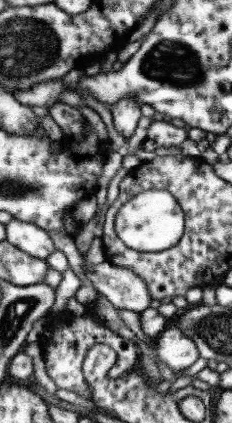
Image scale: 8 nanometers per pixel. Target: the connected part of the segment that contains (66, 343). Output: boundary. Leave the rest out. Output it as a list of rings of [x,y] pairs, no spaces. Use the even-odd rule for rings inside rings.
[[[95,305],[86,307],[88,310],[81,316],[72,315],[67,308],[64,311],[54,312],[54,315],[50,314],[48,323],[42,331],[40,345],[42,356],[45,357],[46,372],[58,389],[69,390],[84,399],[91,400],[92,392],[90,392],[89,385],[83,376],[82,363],[84,363],[86,353],[93,345],[108,345],[117,352],[116,363],[112,364],[112,368],[108,372],[110,380],[116,380],[116,378],[124,376],[124,372],[135,368],[140,362],[140,350],[134,341],[117,335],[102,324],[97,313],[94,312]]]

